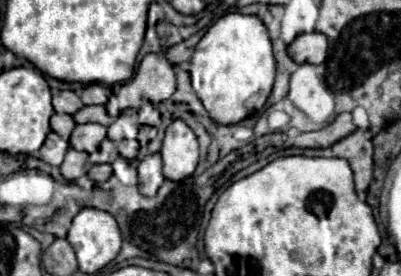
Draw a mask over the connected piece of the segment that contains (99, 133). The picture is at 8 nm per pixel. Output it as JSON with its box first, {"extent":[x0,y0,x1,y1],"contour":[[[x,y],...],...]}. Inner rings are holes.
{"extent":[70,124,106,152],"contour":[[[78,124],[70,136],[70,146],[84,152],[94,152],[106,138],[106,128],[102,124]]]}

